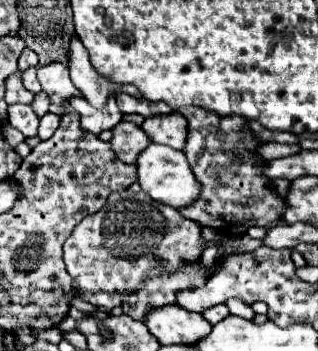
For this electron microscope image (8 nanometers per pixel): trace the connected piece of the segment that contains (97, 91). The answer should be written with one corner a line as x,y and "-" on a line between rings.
71,36
69,40
69,74
77,90
83,94
83,98
89,100
89,104
95,108
103,108
107,102
107,96
117,92
141,96
139,90
131,84
113,84
111,80
97,76
95,68
89,62
85,46
77,36

